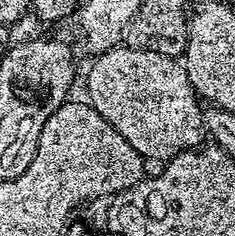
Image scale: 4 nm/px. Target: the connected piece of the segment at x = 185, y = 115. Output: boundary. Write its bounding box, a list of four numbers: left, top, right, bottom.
[87,47,205,162]

